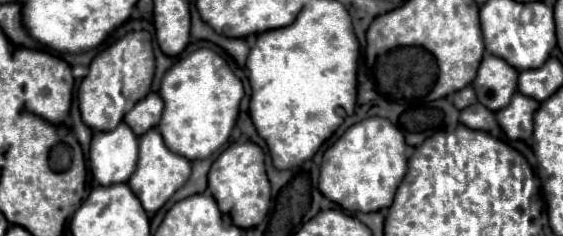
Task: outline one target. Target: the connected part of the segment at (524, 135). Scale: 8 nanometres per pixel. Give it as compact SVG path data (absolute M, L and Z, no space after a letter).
M515 93L511 103L497 111L497 121L505 135L513 141L529 141L533 137L533 113L537 111L539 103L535 99L529 99L521 93Z

